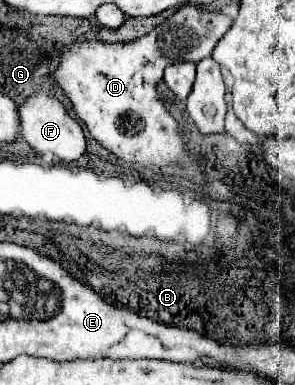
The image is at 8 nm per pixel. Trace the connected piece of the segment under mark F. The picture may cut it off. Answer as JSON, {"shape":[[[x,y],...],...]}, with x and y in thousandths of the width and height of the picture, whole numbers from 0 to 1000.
{"shape":[[[159,242],[105,247],[78,273],[64,273],[71,299],[71,351],[105,377],[119,397],[180,397],[220,423],[268,418],[288,403],[288,351],[275,325],[234,304],[227,283]]]}

